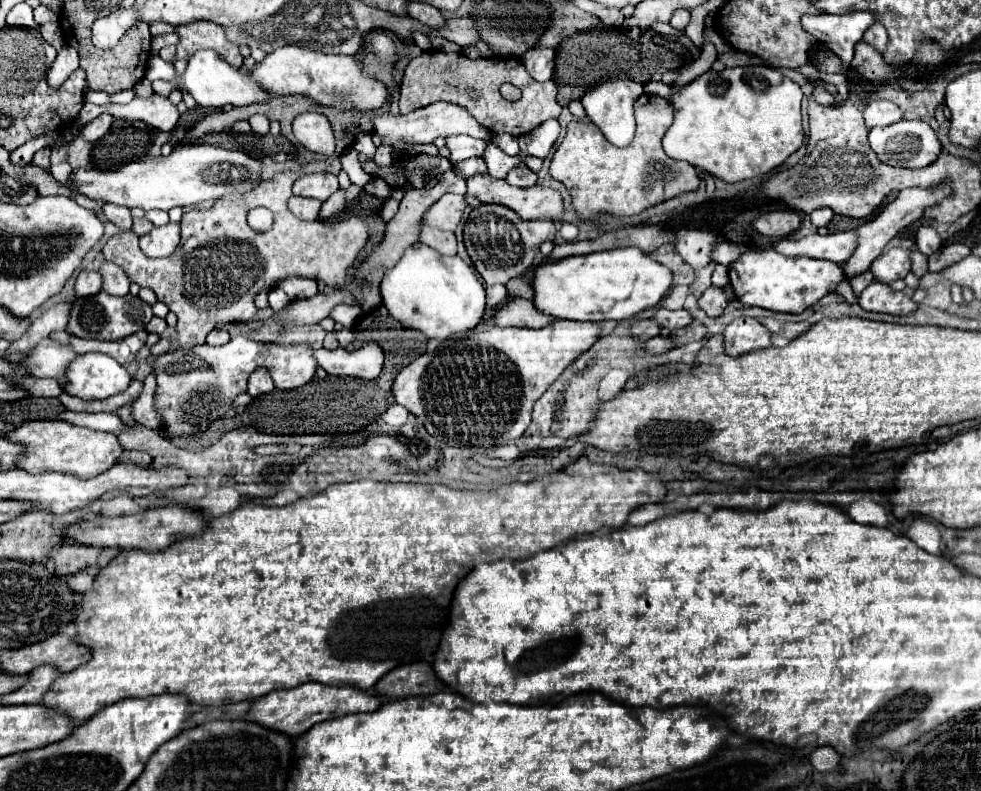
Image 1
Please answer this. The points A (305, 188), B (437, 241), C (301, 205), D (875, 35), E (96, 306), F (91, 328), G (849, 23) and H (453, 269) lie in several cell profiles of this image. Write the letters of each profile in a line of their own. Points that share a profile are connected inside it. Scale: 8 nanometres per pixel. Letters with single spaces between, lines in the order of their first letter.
A
B
C
D
E F
G
H

